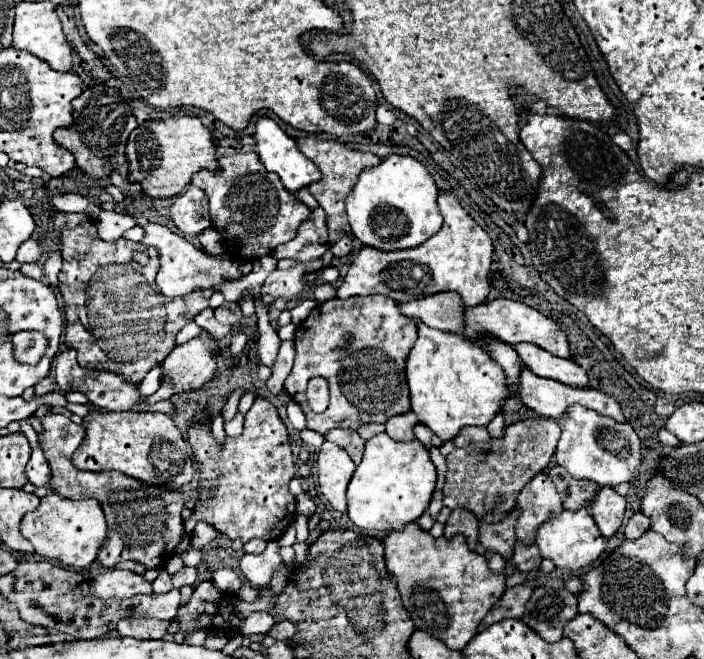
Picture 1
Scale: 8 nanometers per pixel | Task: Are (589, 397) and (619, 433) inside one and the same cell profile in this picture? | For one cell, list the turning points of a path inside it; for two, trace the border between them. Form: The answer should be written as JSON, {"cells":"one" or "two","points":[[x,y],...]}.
{"cells":"two","points":[[558,419],[565,416],[566,411],[571,406],[578,404],[594,410],[597,414],[613,418],[617,422],[629,423]]}

